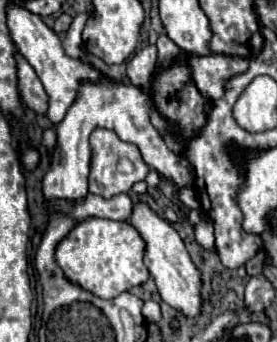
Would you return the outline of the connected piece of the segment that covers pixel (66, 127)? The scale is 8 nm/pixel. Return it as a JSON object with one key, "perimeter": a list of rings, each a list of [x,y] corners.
{"perimeter":[[[105,75],[99,81],[83,81],[79,85],[73,105],[69,107],[65,119],[55,127],[57,149],[53,153],[51,169],[43,177],[45,197],[83,197],[83,193],[87,193],[87,175],[89,175],[89,165],[91,165],[89,135],[95,127],[114,130],[122,141],[135,143],[143,155],[143,161],[149,167],[173,179],[173,185],[179,191],[181,203],[187,209],[201,209],[195,197],[195,191],[193,191],[195,173],[191,169],[191,163],[185,157],[177,157],[173,151],[169,151],[169,147],[159,137],[159,133],[155,133],[155,127],[149,121],[149,105],[147,105],[145,91],[141,87],[121,83]]]}

